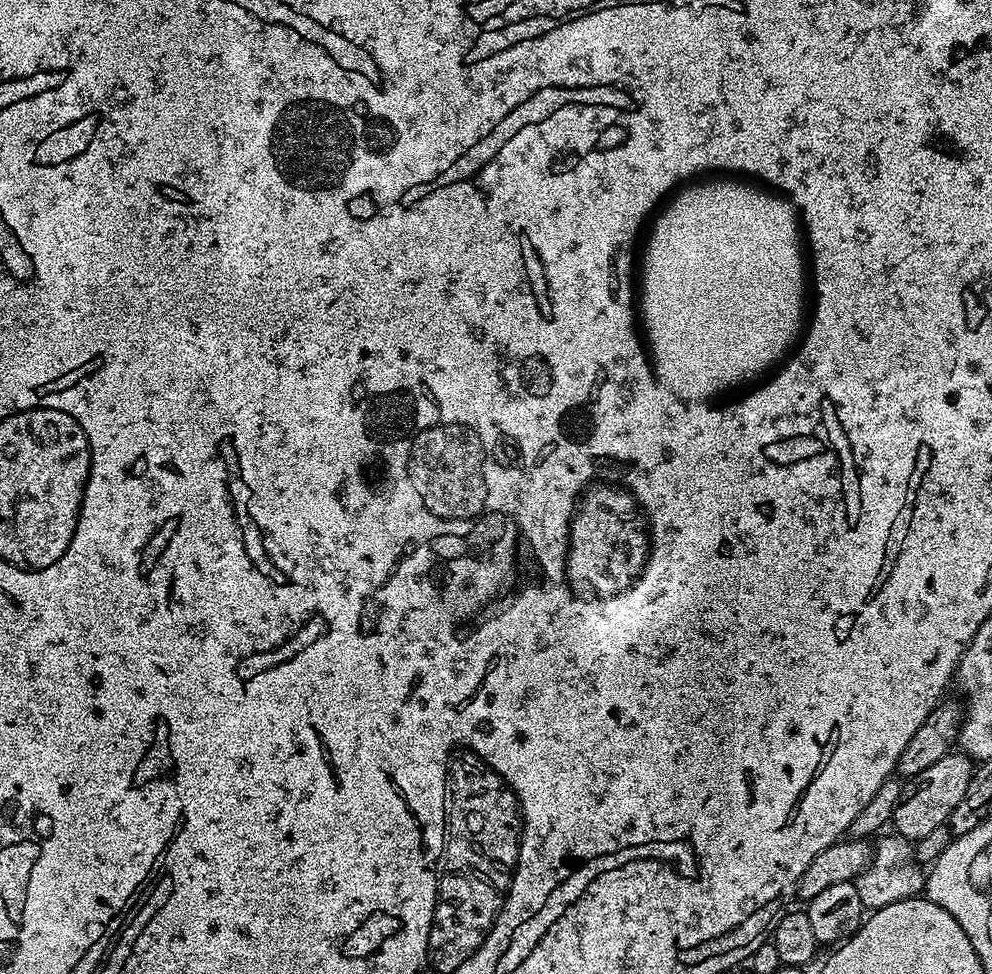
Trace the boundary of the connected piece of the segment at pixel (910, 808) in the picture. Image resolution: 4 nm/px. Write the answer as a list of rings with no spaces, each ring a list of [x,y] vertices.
[[[949,754],[938,758],[938,762],[934,762],[934,766],[930,766],[926,773],[928,784],[922,785],[917,792],[912,792],[909,796],[907,793],[894,810],[891,827],[895,835],[904,836],[908,841],[915,842],[947,825],[950,814],[954,814],[958,802],[962,802],[966,790],[970,787],[973,771],[974,761],[967,754]]]

